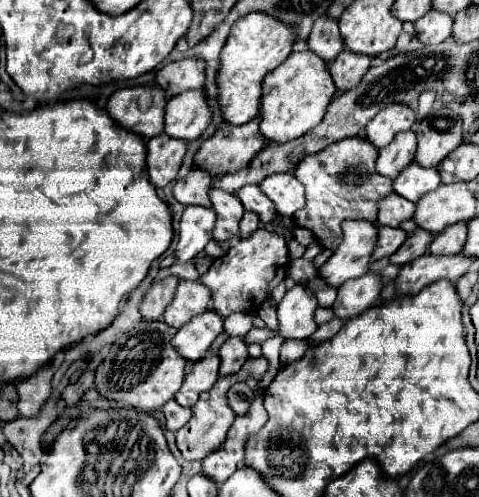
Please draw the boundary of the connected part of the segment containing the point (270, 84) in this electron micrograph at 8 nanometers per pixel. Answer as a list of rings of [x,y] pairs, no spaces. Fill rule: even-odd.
[[[295,51],[281,63],[277,69],[265,75],[263,79],[263,103],[261,103],[261,133],[269,141],[285,143],[305,135],[309,129],[317,127],[333,97],[335,97],[335,83],[329,73],[327,61],[323,61],[317,53]]]

